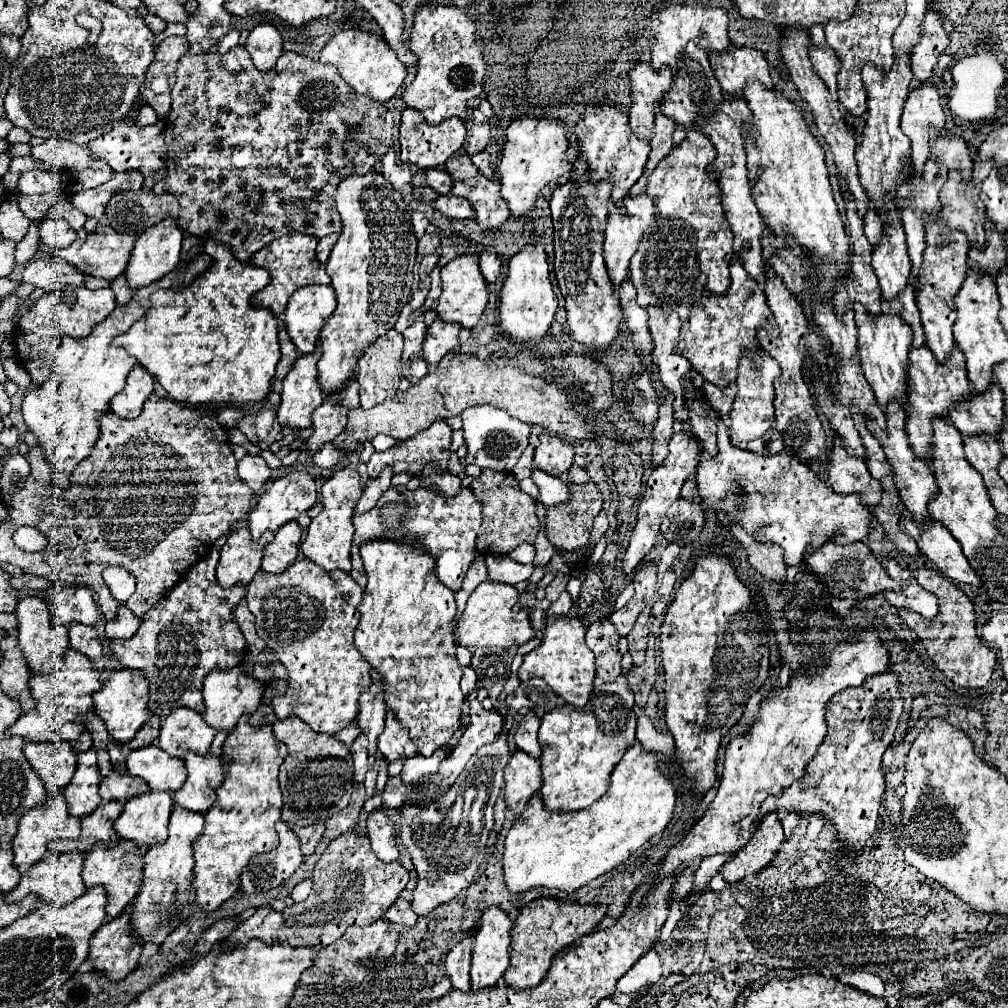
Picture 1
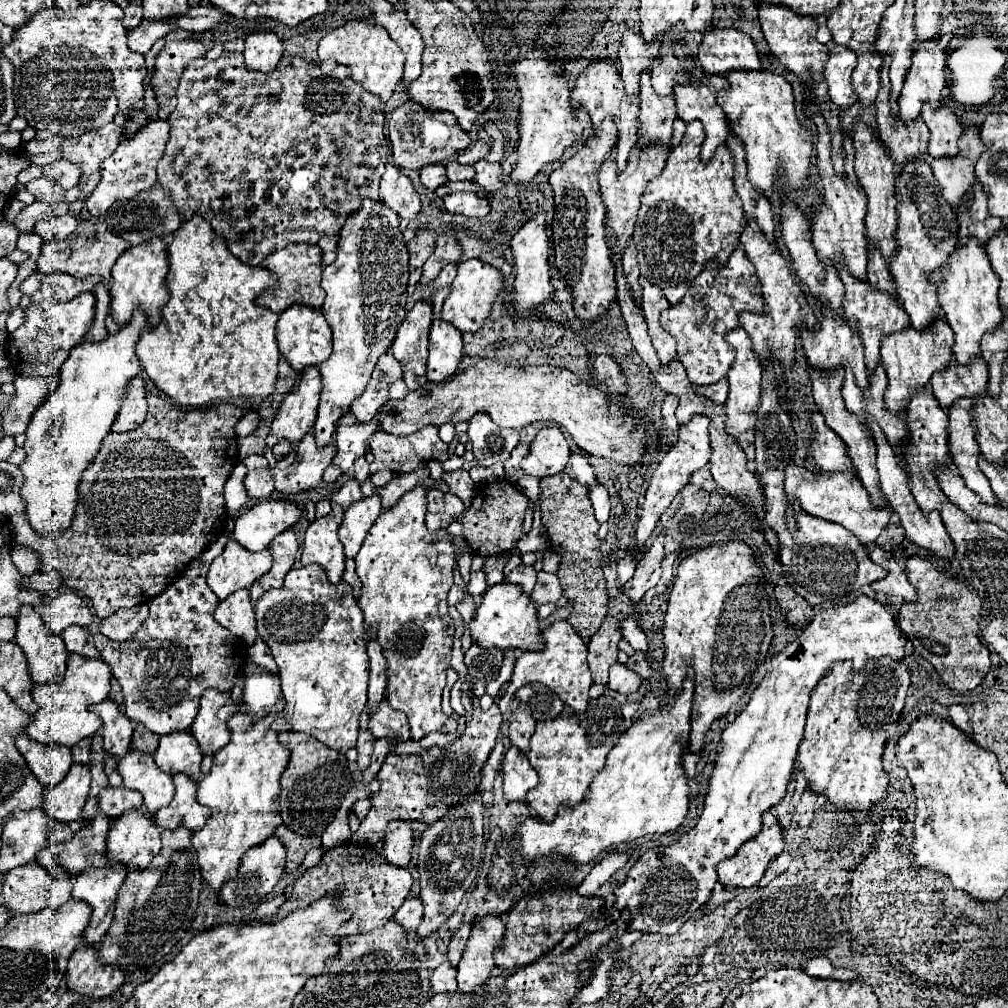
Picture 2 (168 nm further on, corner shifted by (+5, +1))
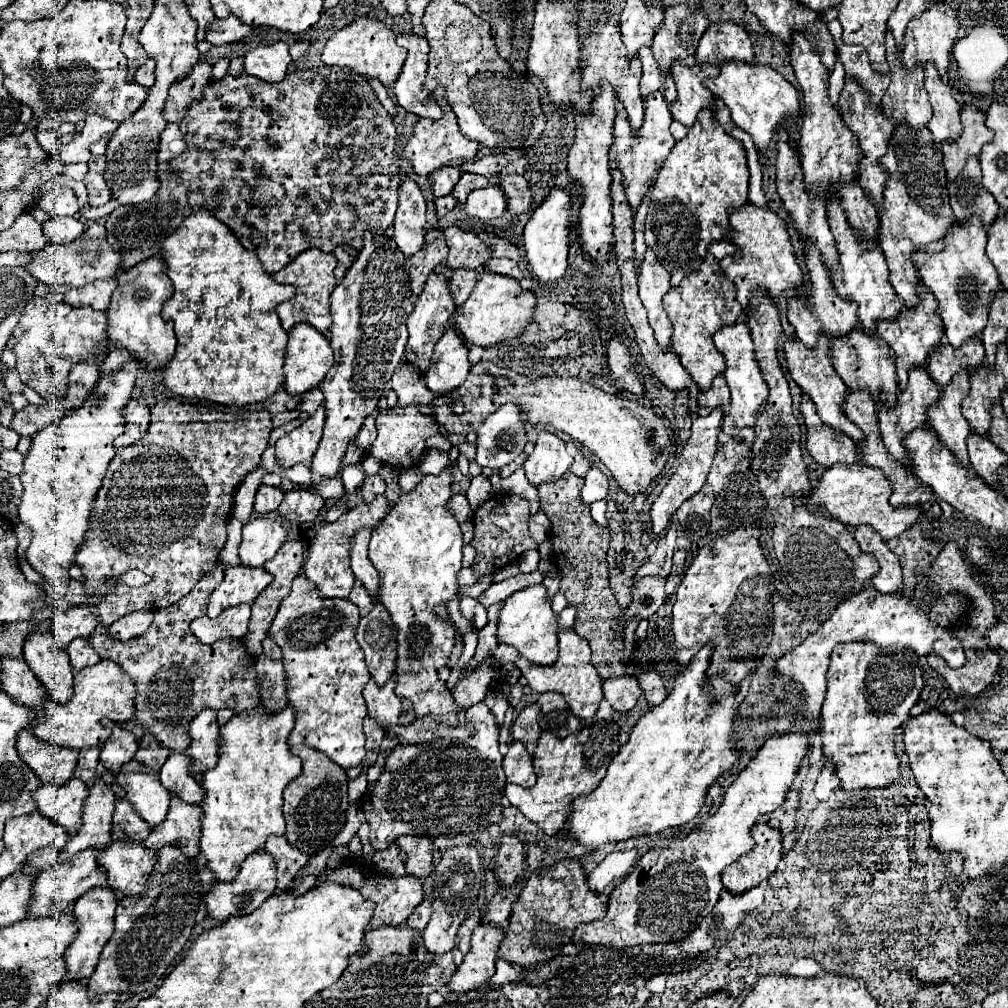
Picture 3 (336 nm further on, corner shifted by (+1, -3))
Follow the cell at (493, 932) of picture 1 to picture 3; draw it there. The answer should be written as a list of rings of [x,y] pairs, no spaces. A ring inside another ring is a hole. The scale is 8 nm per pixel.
[[[481,923],[473,931],[471,949],[467,951],[463,963],[453,973],[447,983],[453,993],[465,993],[483,985],[495,973],[497,947],[503,939],[503,931],[491,923]]]

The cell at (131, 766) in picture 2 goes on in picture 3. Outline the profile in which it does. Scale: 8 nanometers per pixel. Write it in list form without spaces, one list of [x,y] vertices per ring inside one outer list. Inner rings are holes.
[[[129,761],[117,773],[115,781],[127,791],[125,799],[133,805],[143,821],[147,821],[151,827],[165,821],[171,797],[167,789],[163,789],[155,771],[151,771],[143,763]]]

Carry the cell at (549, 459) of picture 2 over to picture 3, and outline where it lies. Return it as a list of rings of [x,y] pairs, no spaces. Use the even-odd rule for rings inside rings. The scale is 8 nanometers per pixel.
[[[539,433],[533,453],[525,461],[525,473],[533,487],[545,481],[557,481],[571,467],[573,457],[567,453],[565,441],[553,433]]]

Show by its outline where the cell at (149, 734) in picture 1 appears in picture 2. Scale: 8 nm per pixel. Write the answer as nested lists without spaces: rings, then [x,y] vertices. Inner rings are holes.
[[[137,725],[133,731],[133,743],[131,747],[137,751],[145,751],[145,753],[153,753],[155,745],[159,743],[159,735],[151,733],[145,729],[145,725]]]

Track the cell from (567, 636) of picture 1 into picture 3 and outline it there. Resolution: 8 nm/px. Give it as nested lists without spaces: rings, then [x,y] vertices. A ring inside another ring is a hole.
[[[573,629],[559,631],[559,659],[555,665],[549,665],[549,667],[535,665],[519,655],[513,659],[513,663],[521,669],[523,677],[527,679],[527,683],[533,691],[537,691],[537,693],[557,691],[557,693],[561,693],[565,697],[565,701],[569,703],[571,711],[581,719],[591,719],[597,713],[599,703],[603,699],[601,677],[595,673],[595,667],[591,665],[589,643],[583,637],[579,637]]]

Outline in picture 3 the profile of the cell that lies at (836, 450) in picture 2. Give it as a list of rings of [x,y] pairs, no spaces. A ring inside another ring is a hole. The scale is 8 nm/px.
[[[805,393],[801,397],[799,411],[807,427],[807,449],[817,463],[831,467],[835,463],[855,463],[859,459],[855,441],[849,435],[825,425],[819,419],[813,401]]]

